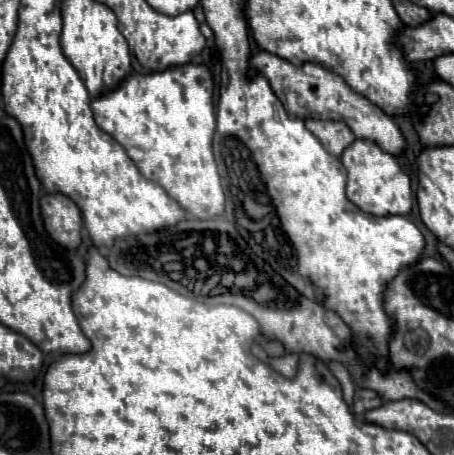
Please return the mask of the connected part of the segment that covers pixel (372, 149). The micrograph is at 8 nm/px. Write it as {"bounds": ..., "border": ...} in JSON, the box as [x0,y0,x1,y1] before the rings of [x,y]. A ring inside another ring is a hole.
{"bounds":[341,140,413,216],"border":[[[355,140],[341,156],[343,166],[347,168],[347,198],[359,206],[361,210],[373,216],[393,216],[393,214],[409,214],[413,206],[411,180],[399,168],[397,160],[383,152],[375,142]]]}

